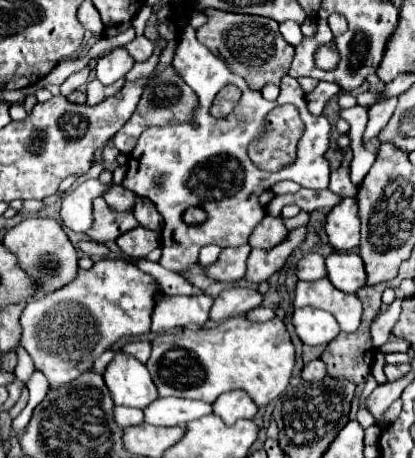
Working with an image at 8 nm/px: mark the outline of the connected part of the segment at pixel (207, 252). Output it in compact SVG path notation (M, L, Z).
M207 245L201 248L199 252L199 263L208 266L217 261L221 250L217 245Z

